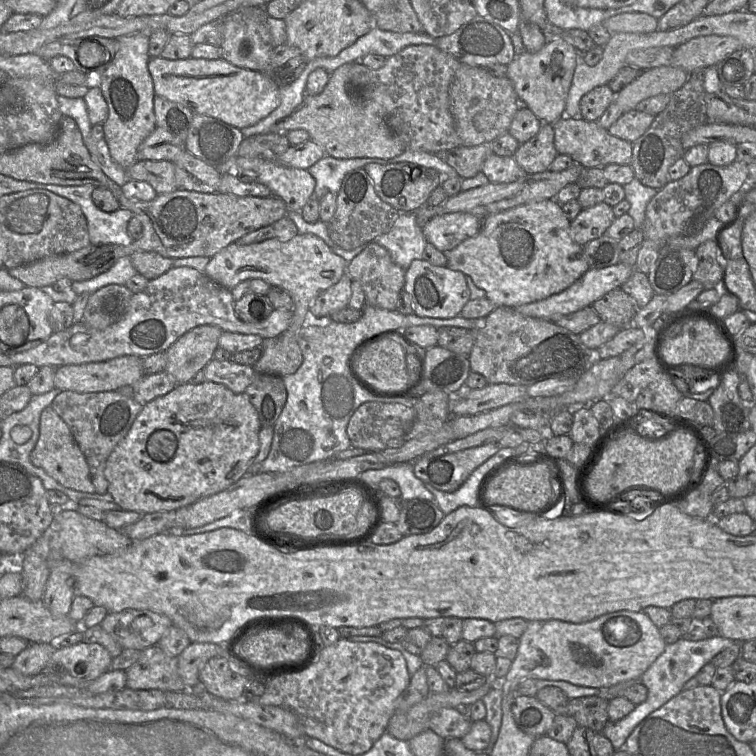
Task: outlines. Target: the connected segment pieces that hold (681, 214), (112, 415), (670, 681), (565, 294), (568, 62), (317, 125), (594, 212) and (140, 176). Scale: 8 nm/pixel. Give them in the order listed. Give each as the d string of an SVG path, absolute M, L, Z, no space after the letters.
M735 160L726 166L715 166L709 162L691 167L684 177L669 181L649 201L642 225L644 239L657 243L660 248L670 238L697 235L715 211L723 203L736 200L749 185L748 164Z
M60 391L52 401L50 407L68 425L87 460L96 493L107 493L108 481L104 475L106 461L117 444L127 435L143 406L117 391L92 393Z
M717 635L698 641L691 641L681 637L672 644L666 644L664 651L639 678L640 683L646 686L648 691L646 700L637 705L624 718L615 722L609 720L601 731L611 741L615 751L624 749L626 739L642 720L677 695L683 689L683 685L694 677L705 664L709 663L714 656L734 643L738 642Z
M621 262L604 268L589 268L578 280L562 292L553 294L540 301L517 306L515 309L525 316L545 320L551 320L553 316L567 315L587 306L591 306L609 291L621 288L633 274L634 270L636 270L635 265L629 266Z
M548 40L539 51L525 51L507 65L507 78L512 82L520 104L528 107L543 123L552 124L565 116L577 54L577 49L563 40Z
M347 63L332 72L321 94L306 94L302 105L273 126L269 133L279 133L281 136L292 130L303 129L326 155L337 159L390 159L403 153L406 144L393 133L379 114L379 106L373 102L364 102L351 87L351 67L352 63Z
M604 201L588 208L582 208L571 221L569 235L577 244L584 246L602 236L615 220L613 207Z
M138 160L128 168L127 175L129 179L147 182L157 194L178 189L172 161Z

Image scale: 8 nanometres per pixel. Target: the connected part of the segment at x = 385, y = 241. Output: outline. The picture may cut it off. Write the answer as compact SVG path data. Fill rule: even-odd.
M400 212L391 230L374 239L375 243L386 248L392 260L407 269L411 262L423 259L427 240L415 212Z

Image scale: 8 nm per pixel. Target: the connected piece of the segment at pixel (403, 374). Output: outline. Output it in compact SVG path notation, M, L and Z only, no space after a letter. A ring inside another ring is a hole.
M383 337L354 351L351 367L380 392L396 392L409 383L406 349L398 337Z

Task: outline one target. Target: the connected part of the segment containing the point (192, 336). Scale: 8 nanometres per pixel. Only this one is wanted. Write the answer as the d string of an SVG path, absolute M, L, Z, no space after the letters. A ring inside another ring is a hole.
M201 325L186 332L165 351L167 362L164 371L175 379L176 384L191 382L214 358L222 332L223 330L215 325Z

